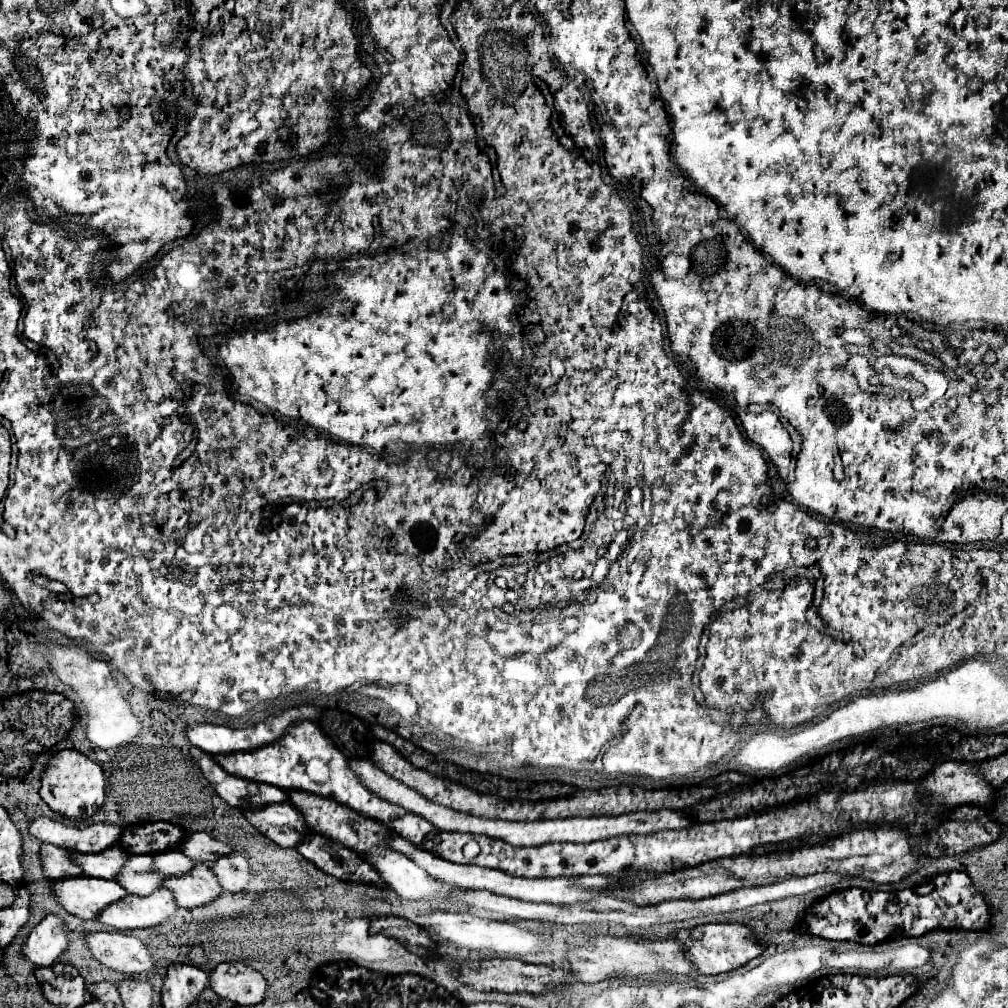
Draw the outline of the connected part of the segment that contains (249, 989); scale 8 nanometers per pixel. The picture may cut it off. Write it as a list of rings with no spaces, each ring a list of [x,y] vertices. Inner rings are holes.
[[[219,963],[209,973],[209,985],[219,997],[239,1005],[257,1005],[267,991],[263,975],[243,963]]]

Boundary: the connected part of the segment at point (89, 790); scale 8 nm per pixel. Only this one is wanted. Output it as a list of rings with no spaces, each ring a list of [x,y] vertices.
[[[65,749],[49,759],[41,773],[41,799],[53,809],[73,819],[91,817],[105,801],[105,777],[97,763],[79,751]]]

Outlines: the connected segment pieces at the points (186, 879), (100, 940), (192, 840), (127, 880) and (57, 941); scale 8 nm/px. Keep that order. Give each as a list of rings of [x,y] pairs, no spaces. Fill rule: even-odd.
[[[195,865],[195,869],[191,869],[191,873],[185,873],[183,877],[167,877],[167,881],[163,881],[163,887],[173,893],[179,907],[205,905],[219,897],[223,891],[205,865]]]
[[[85,933],[87,947],[99,963],[105,967],[125,973],[137,975],[153,969],[153,959],[147,947],[131,935],[123,933]]]
[[[187,833],[181,843],[179,843],[181,853],[185,853],[187,857],[195,859],[195,861],[217,861],[217,857],[223,857],[227,853],[231,853],[231,847],[227,843],[221,843],[217,839],[213,839],[207,833]]]
[[[129,855],[127,863],[121,867],[121,871],[117,873],[115,881],[119,881],[119,885],[133,895],[147,895],[153,893],[155,889],[159,889],[159,881],[163,881],[165,877],[161,873],[153,873],[151,871],[151,855]]]
[[[47,915],[25,939],[21,955],[37,967],[49,967],[67,949],[67,933],[63,921]]]

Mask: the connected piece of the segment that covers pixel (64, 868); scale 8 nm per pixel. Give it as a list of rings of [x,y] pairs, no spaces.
[[[41,845],[41,863],[43,863],[43,875],[49,877],[49,879],[55,879],[55,877],[73,877],[75,873],[83,873],[79,871],[79,865],[75,865],[69,857],[69,851],[67,849],[59,849],[55,845]]]

